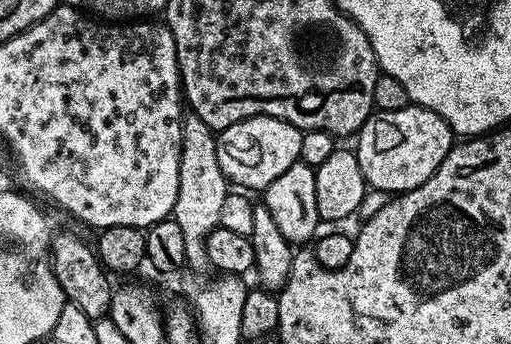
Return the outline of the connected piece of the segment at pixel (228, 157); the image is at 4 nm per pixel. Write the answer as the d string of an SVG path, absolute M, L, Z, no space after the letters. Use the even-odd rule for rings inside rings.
M255 115L243 119L217 134L218 165L222 167L222 173L228 178L229 184L236 186L237 183L240 186L237 188L253 187L256 193L263 192L270 181L274 181L274 177L282 177L290 165L298 162L303 136L304 132L299 127L278 117Z

